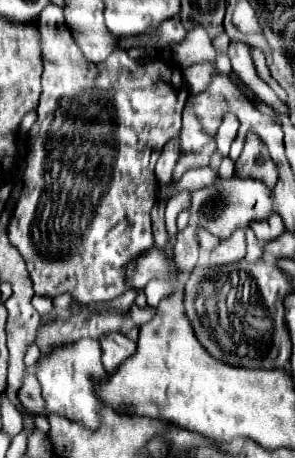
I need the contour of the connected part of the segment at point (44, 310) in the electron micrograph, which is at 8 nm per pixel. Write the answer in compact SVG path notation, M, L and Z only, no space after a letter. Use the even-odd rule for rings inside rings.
M35 295L32 299L32 305L40 316L45 316L53 309L52 299Z

